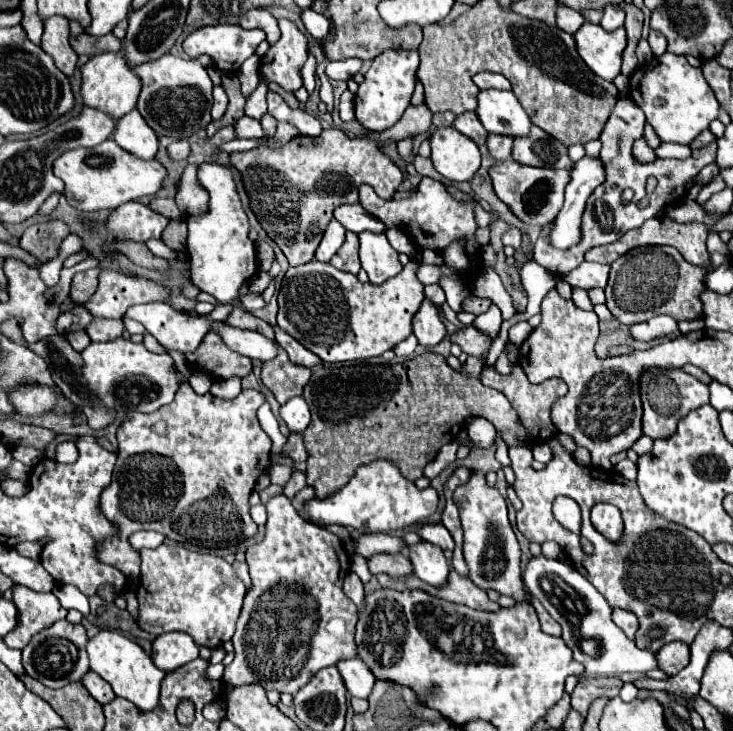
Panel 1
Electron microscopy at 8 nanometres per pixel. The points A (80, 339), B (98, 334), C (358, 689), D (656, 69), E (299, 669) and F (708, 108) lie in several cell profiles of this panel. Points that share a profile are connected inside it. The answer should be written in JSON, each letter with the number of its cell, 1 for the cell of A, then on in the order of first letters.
{"A":1,"B":2,"C":3,"D":4,"E":5,"F":4}

